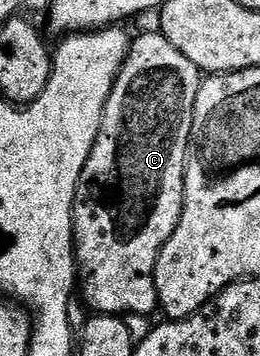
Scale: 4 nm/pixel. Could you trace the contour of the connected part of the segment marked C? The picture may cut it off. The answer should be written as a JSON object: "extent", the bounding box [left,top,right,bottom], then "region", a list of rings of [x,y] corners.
{"extent":[73,31,203,316],"region":[[[160,31],[145,32],[141,37],[134,39],[129,45],[129,53],[117,75],[115,86],[107,98],[107,106],[103,110],[103,122],[99,126],[99,134],[95,138],[95,146],[87,158],[87,166],[83,166],[83,174],[79,178],[79,186],[73,203],[73,254],[77,257],[77,279],[79,281],[79,296],[85,299],[85,304],[93,314],[103,316],[149,316],[158,311],[157,287],[153,281],[153,271],[157,265],[159,254],[163,246],[175,234],[179,226],[179,218],[183,214],[185,201],[185,159],[189,157],[189,139],[193,125],[193,111],[195,98],[201,89],[203,73],[200,68],[191,62],[191,58],[183,58],[171,42],[161,35]]]}

